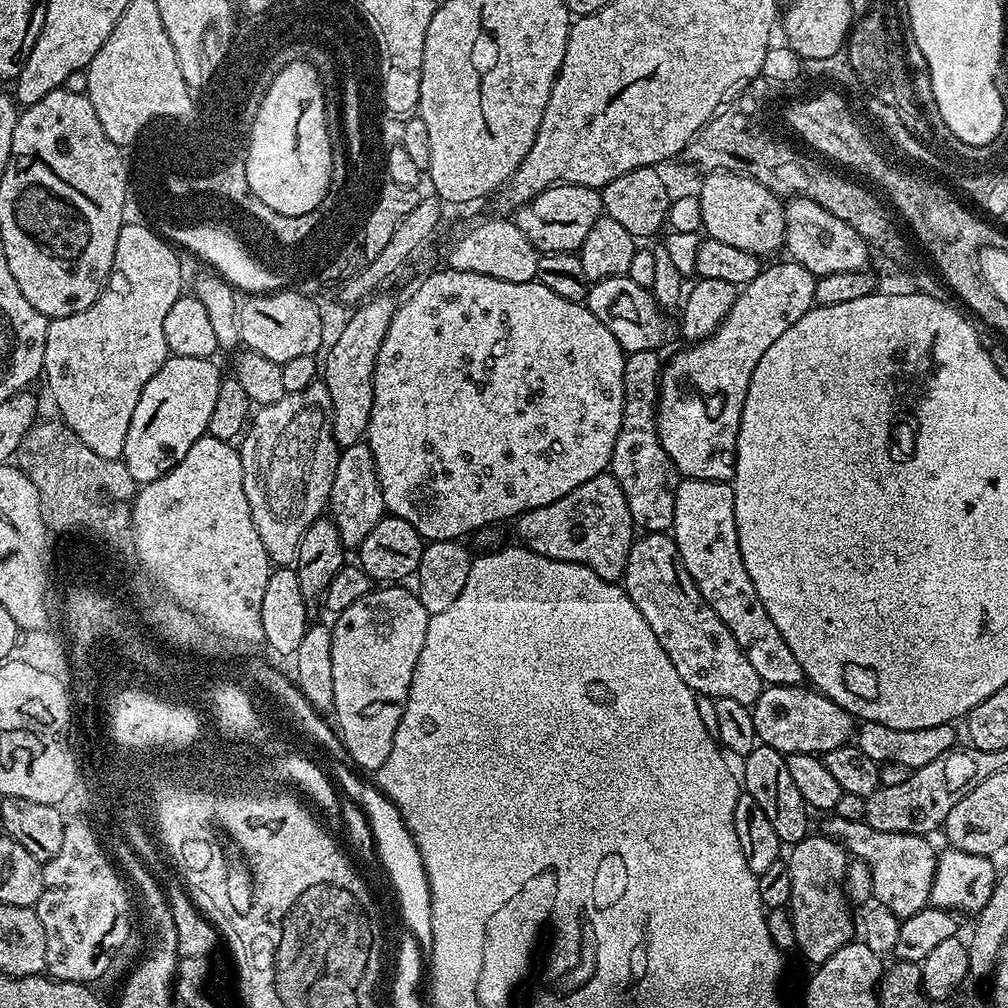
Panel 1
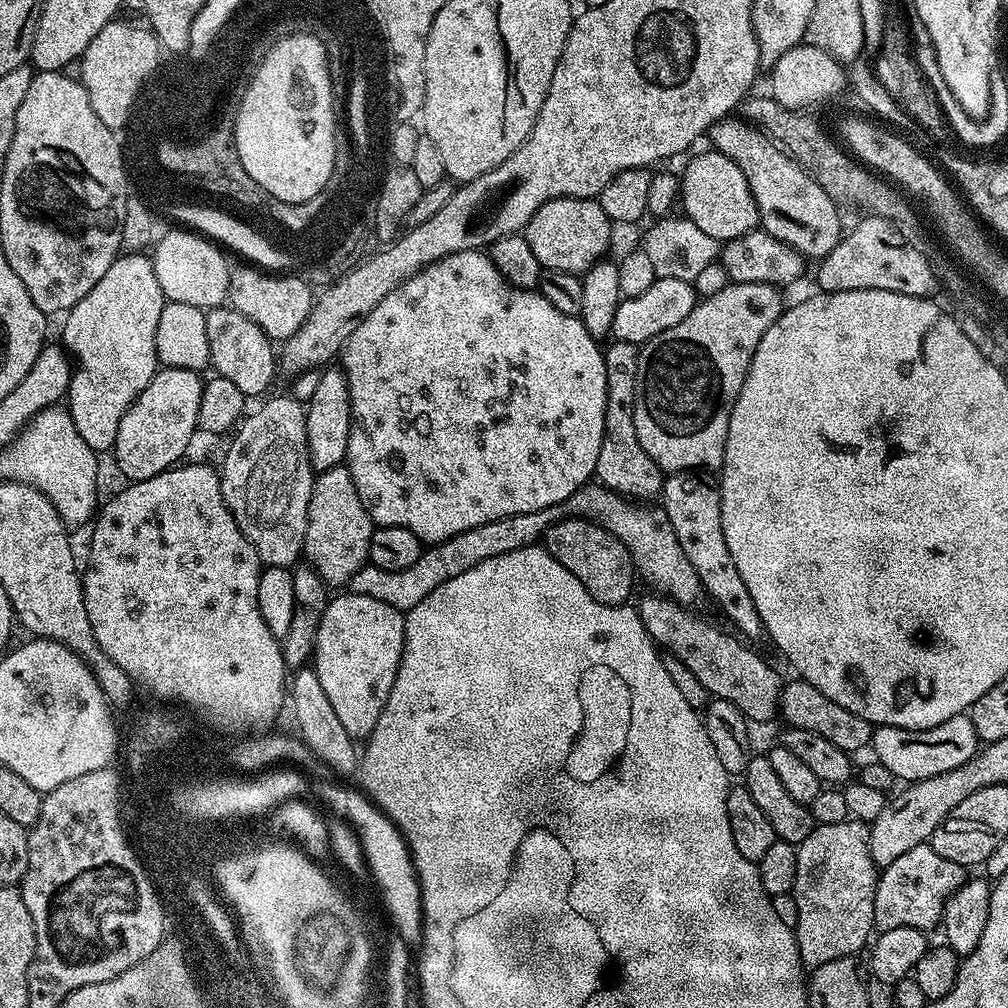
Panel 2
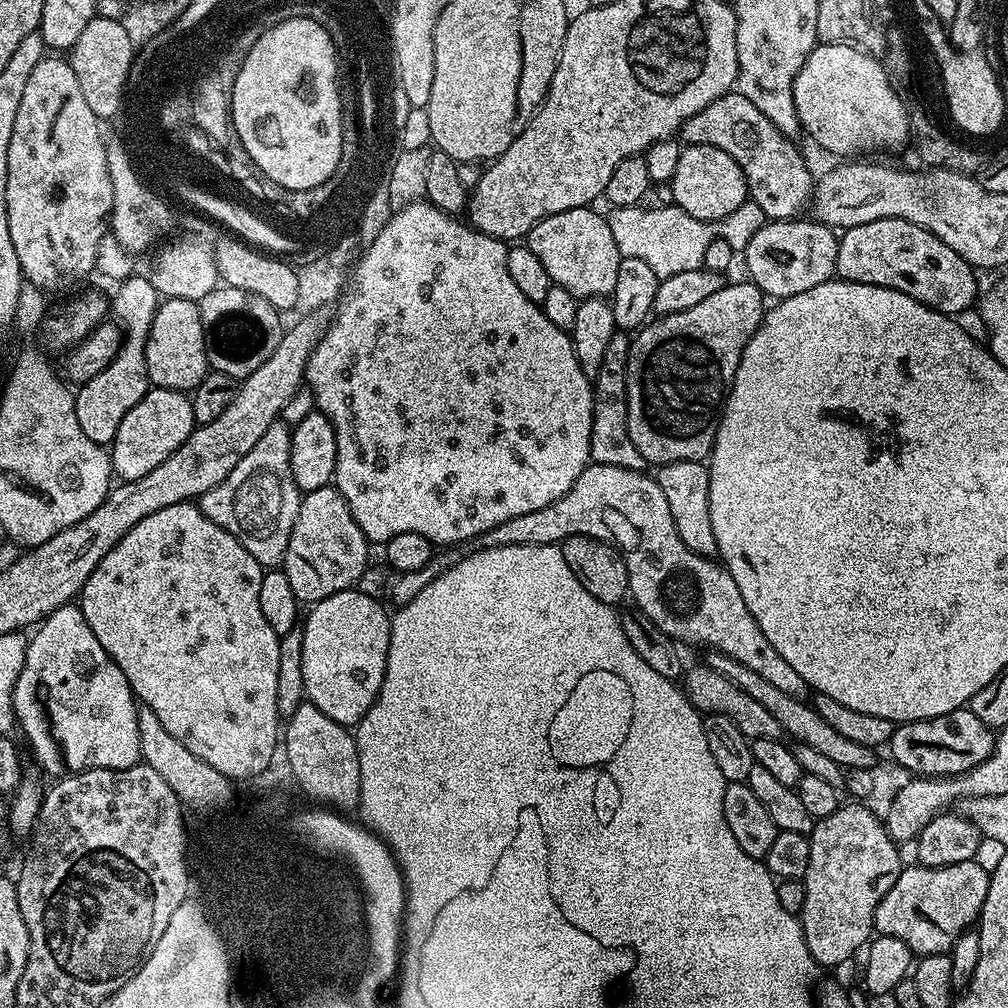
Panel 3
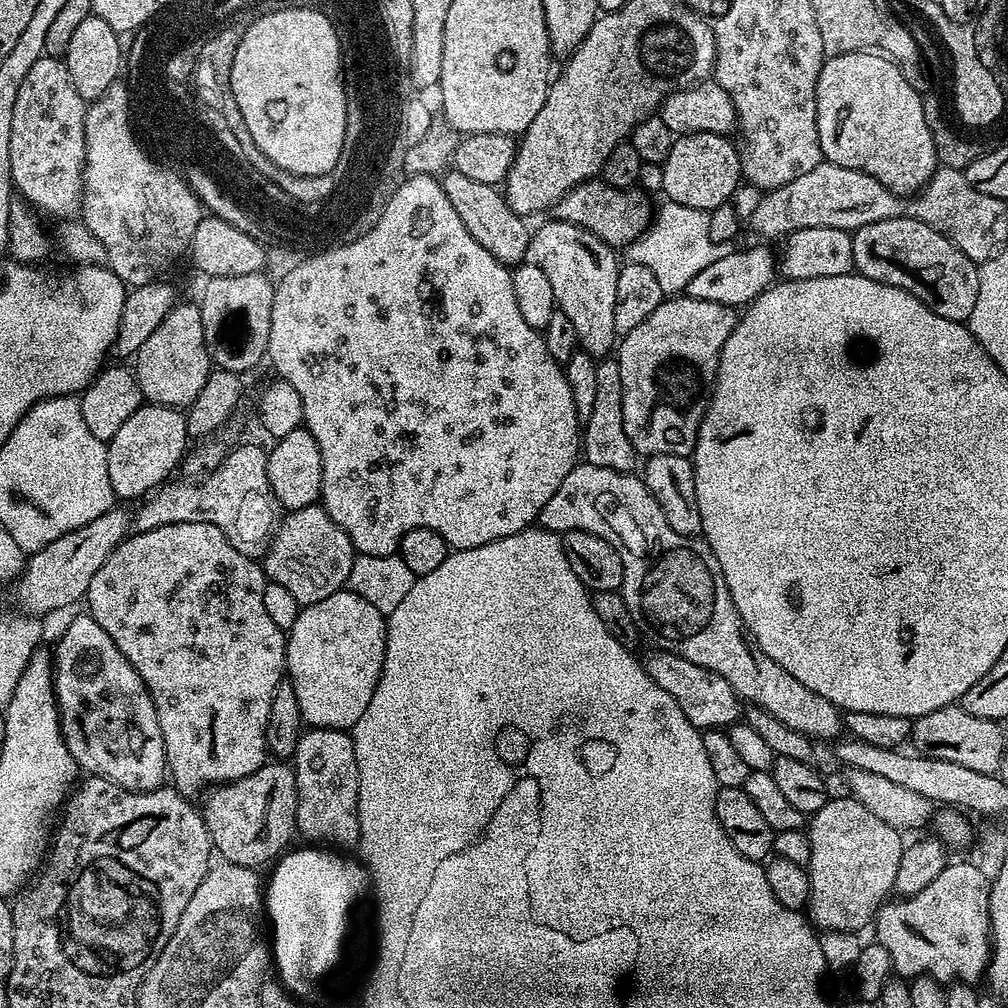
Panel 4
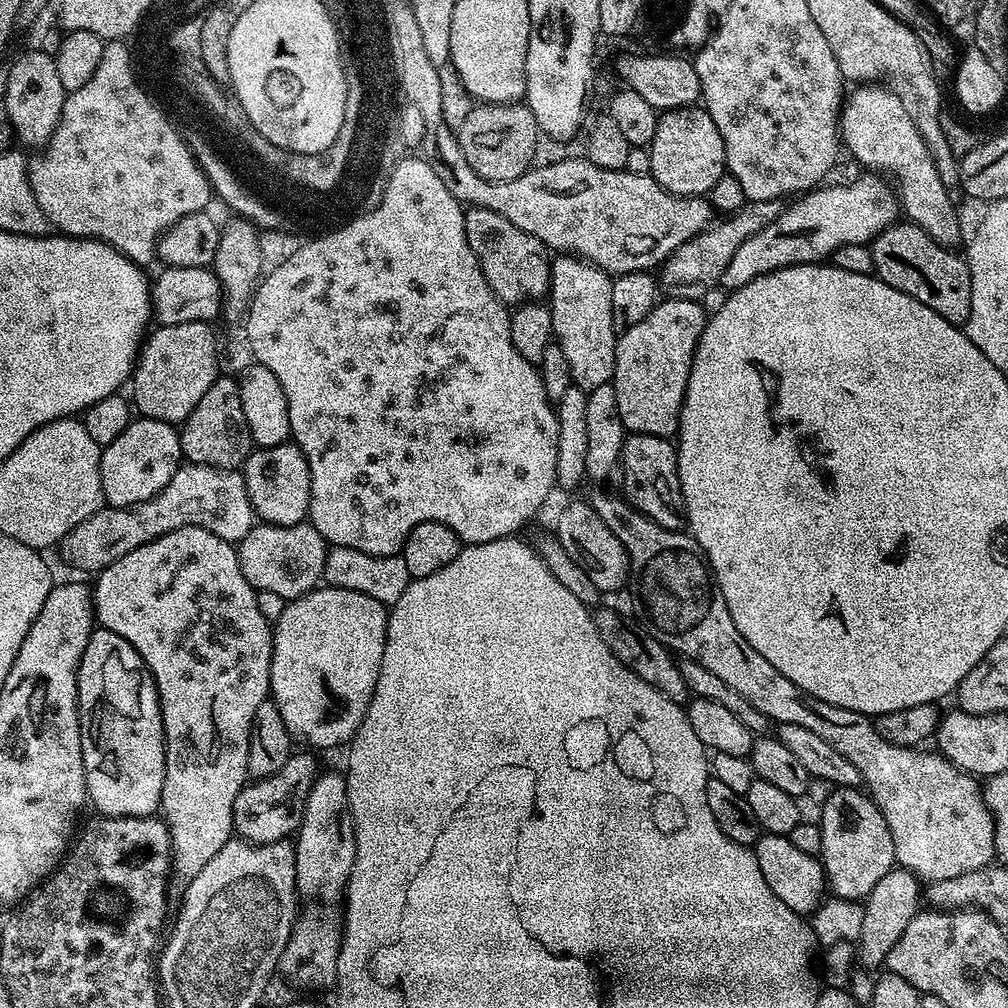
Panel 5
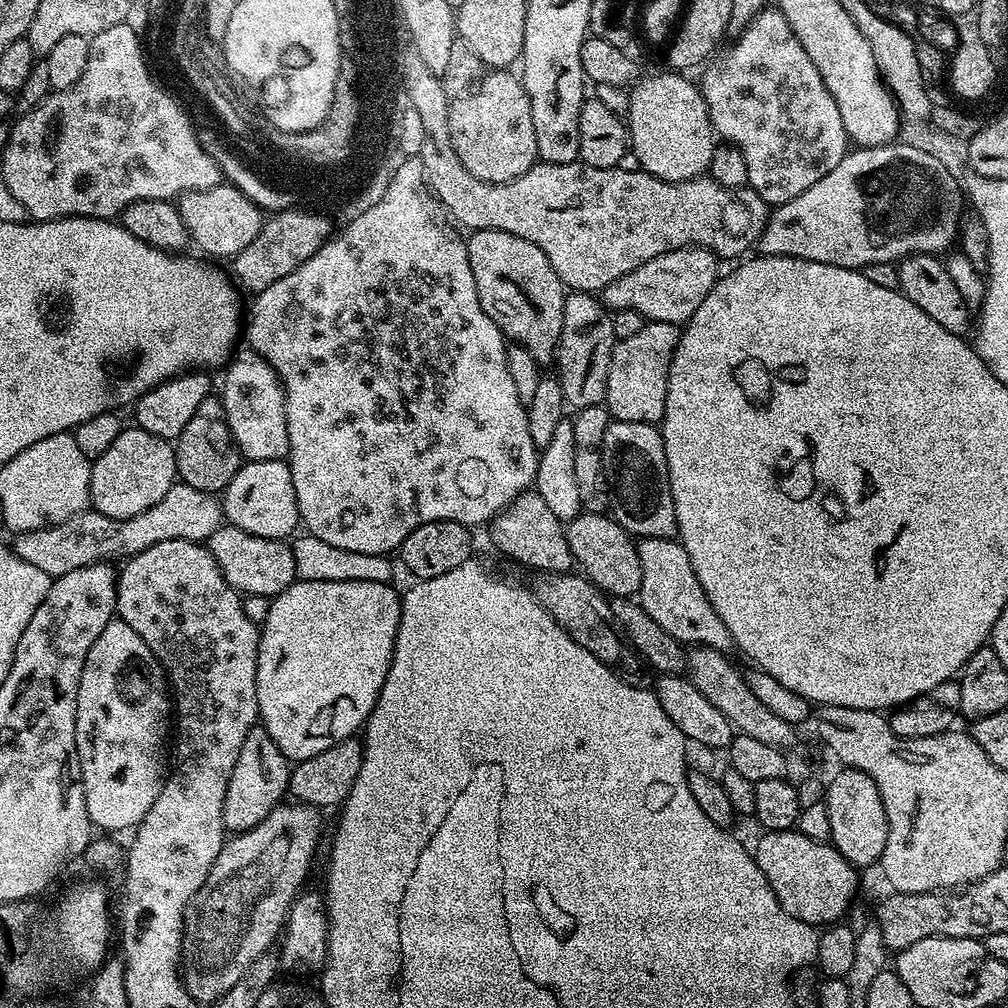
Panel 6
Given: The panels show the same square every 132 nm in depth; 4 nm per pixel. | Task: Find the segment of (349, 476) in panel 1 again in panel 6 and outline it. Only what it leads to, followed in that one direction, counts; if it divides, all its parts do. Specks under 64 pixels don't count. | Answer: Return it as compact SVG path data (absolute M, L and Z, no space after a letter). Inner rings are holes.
M227 522L221 524L206 546L210 554L214 554L214 562L218 562L218 570L226 578L226 582L235 592L244 596L277 596L282 590L296 583L294 554L285 541L274 538L258 538L254 534L246 534L246 530L238 530Z

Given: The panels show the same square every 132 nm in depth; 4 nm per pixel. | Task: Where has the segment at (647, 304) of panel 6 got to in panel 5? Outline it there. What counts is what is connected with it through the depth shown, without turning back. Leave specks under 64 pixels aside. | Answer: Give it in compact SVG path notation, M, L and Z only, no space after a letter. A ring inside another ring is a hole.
M754 200L745 203L739 212L733 212L725 219L728 220L725 224L713 223L682 246L678 246L678 250L664 261L658 272L658 284L663 295L674 300L703 301L704 295L720 284L722 270L726 270L730 258L734 258L738 246L742 246L746 238L758 234L758 230L770 226L770 222L774 222L774 218L778 218L781 211L782 204L779 200Z

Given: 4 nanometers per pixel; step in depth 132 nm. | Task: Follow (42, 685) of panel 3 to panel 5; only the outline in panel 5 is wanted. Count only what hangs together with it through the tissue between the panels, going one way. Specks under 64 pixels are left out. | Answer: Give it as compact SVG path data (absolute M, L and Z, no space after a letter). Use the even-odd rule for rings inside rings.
M101 627L93 631L78 666L76 705L80 708L82 762L91 807L93 804L101 816L153 815L160 808L164 785L164 723L156 683L138 650L126 638L118 638L118 634Z

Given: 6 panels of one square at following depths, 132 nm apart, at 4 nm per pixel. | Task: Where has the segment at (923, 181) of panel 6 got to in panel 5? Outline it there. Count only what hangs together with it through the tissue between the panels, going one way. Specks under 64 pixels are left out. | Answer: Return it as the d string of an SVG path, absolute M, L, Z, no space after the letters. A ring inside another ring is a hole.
M860 174L857 180L852 180L849 184L832 184L829 183L827 186L817 186L812 189L812 191L801 195L799 198L793 199L792 204L785 207L779 214L778 218L774 218L774 222L770 222L770 226L766 226L762 230L758 230L758 234L754 234L750 238L746 238L746 242L742 242L742 246L738 246L738 251L734 253L734 258L730 258L730 263L726 266L726 270L722 270L722 278L720 279L720 284L725 287L725 289L731 290L733 288L741 288L746 286L746 282L754 282L754 278L762 278L766 274L770 274L774 270L782 270L783 268L789 268L795 264L819 264L821 262L827 261L831 257L833 252L837 252L842 246L854 246L855 244L866 244L871 245L872 241L876 237L883 234L891 224L897 223L898 217L901 215L902 209L900 207L900 202L896 194L896 189L885 177L879 174Z

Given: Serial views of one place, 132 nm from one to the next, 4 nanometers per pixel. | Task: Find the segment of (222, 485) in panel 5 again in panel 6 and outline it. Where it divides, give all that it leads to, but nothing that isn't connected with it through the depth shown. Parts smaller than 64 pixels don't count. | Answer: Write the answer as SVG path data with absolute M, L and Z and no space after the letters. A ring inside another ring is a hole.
M175 483L170 490L166 490L166 498L150 510L142 514L134 514L134 518L106 518L106 514L98 514L94 510L85 510L66 518L66 522L55 524L42 530L30 530L29 532L19 533L15 537L14 547L18 558L22 562L30 562L30 566L38 566L42 574L53 578L62 574L70 574L70 570L78 570L82 566L91 564L102 564L105 562L115 561L115 556L127 558L136 556L142 550L154 546L158 542L167 540L194 540L197 542L206 542L218 530L221 524L225 523L223 503L213 493L194 490L194 486L186 486L182 483Z

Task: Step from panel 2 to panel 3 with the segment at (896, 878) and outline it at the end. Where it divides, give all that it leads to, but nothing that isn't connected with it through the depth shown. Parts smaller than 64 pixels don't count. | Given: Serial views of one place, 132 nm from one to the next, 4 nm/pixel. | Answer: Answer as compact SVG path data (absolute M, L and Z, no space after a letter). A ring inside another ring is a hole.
M975 860L958 862L954 866L942 866L941 868L915 867L901 867L894 886L890 886L886 898L882 898L882 902L878 906L875 931L882 936L902 938L902 942L906 942L906 946L910 946L910 950L917 957L943 952L951 953L956 939L979 921L980 911L986 902L990 873L982 870L982 866L978 866Z

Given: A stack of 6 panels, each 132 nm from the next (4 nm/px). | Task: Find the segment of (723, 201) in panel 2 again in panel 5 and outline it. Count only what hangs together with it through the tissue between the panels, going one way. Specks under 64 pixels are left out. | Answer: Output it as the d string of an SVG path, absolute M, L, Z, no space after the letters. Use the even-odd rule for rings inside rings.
M703 106L691 108L674 108L671 112L659 113L657 129L651 144L646 148L648 153L647 171L658 181L664 189L675 196L702 196L708 192L726 174L726 150L722 146L722 134L718 134L718 126L714 126L714 118Z

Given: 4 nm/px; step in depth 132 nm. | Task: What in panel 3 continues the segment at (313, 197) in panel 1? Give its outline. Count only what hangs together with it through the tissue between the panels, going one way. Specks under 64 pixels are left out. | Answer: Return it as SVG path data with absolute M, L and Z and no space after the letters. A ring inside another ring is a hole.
M290 18L286 22L278 22L278 26L267 28L258 38L258 42L254 42L254 46L245 55L242 70L238 70L238 78L232 87L230 127L231 131L240 139L243 155L247 159L249 156L252 160L248 160L259 170L262 170L266 181L277 183L286 191L308 191L311 187L317 187L320 183L325 183L334 174L335 168L342 158L343 144L343 118L338 114L338 104L340 103L339 86L336 48L334 42L331 41L330 34L318 22L310 18Z

